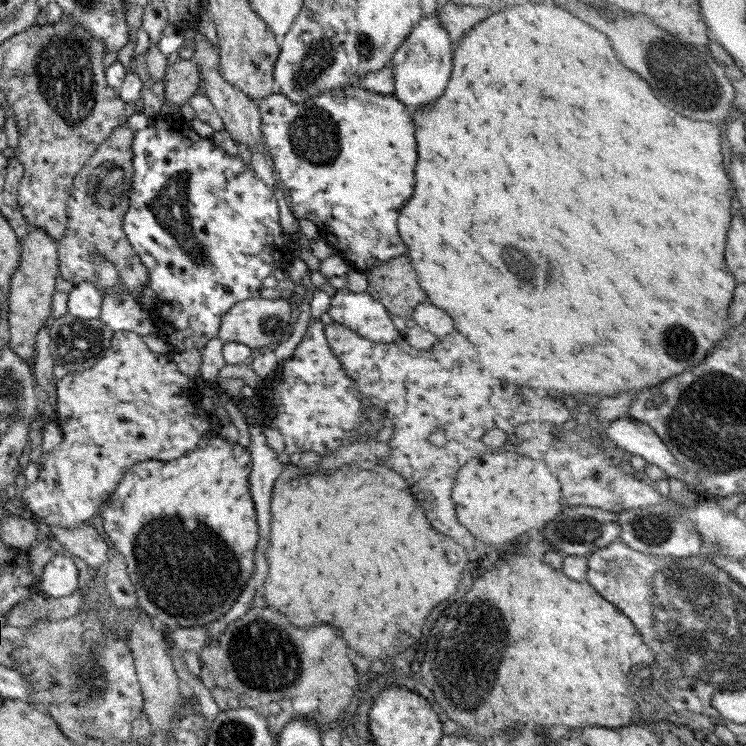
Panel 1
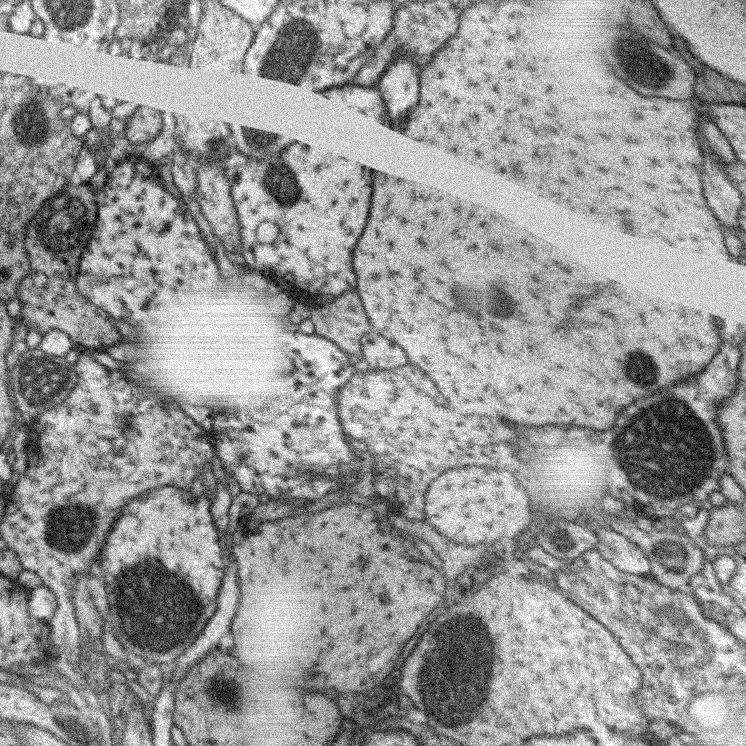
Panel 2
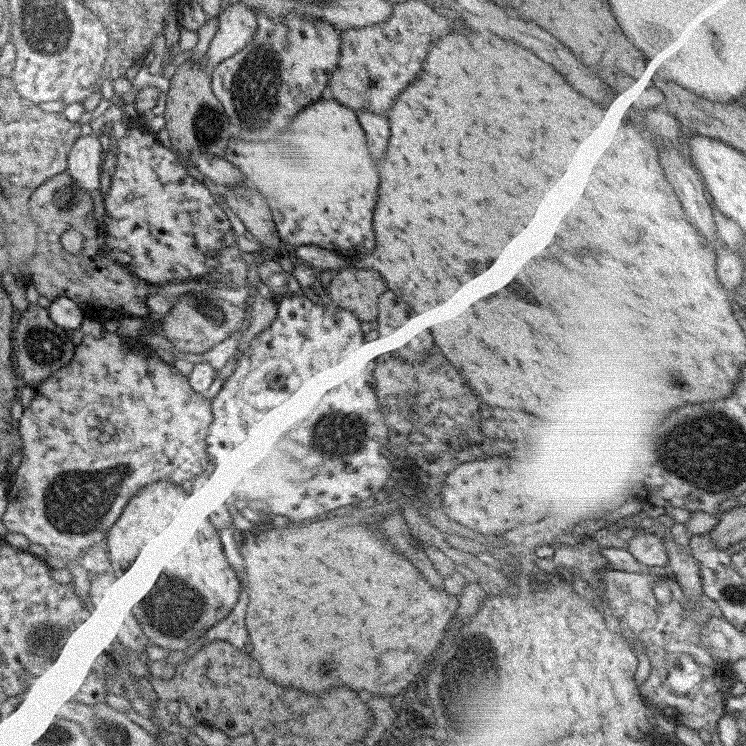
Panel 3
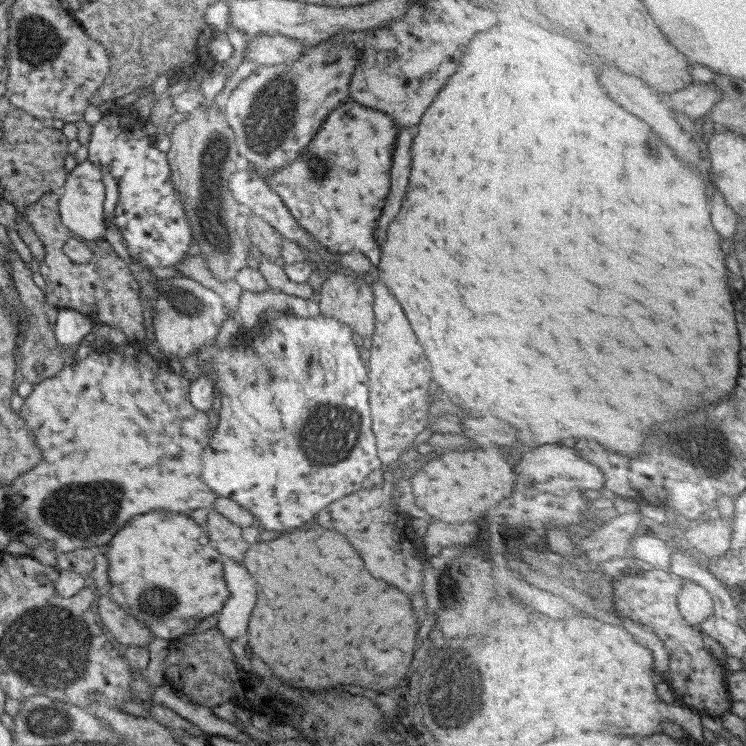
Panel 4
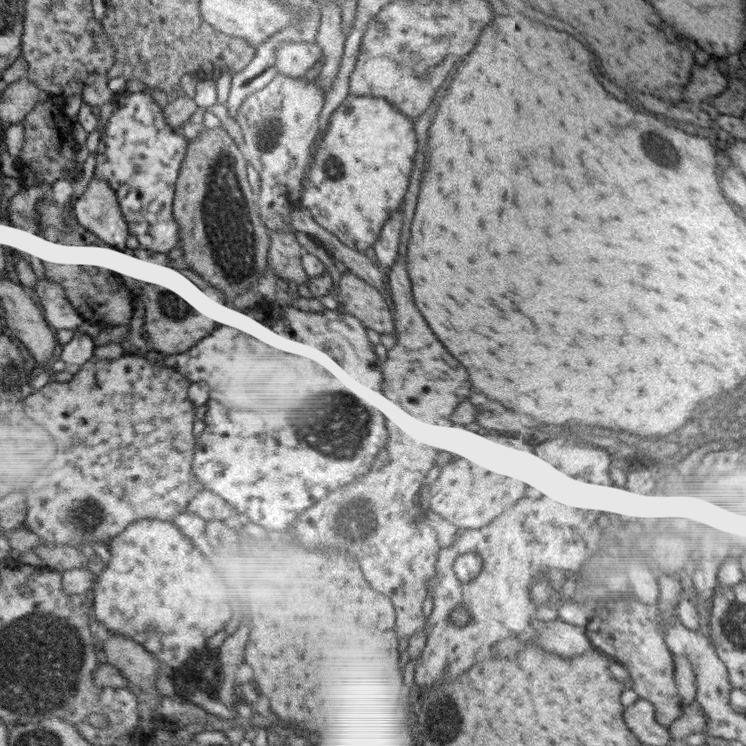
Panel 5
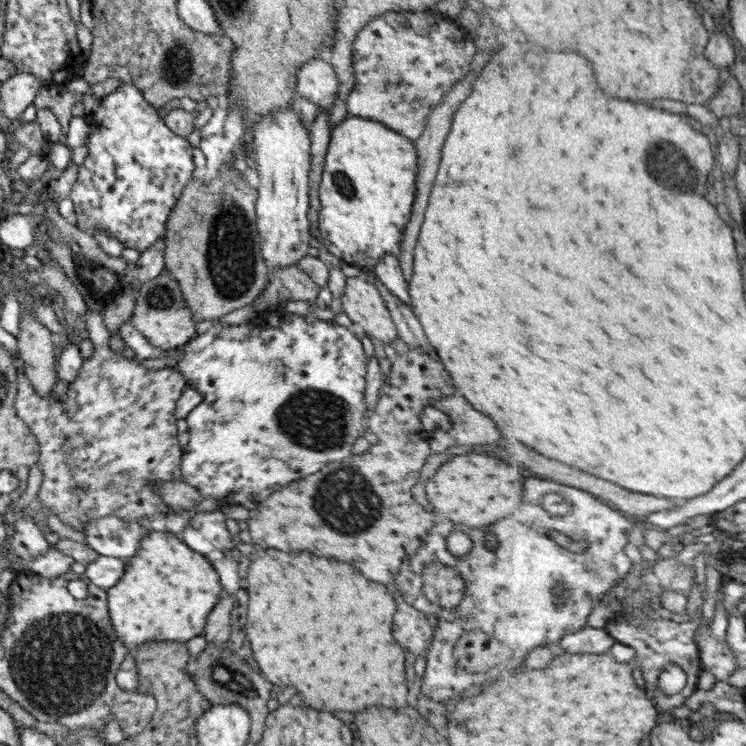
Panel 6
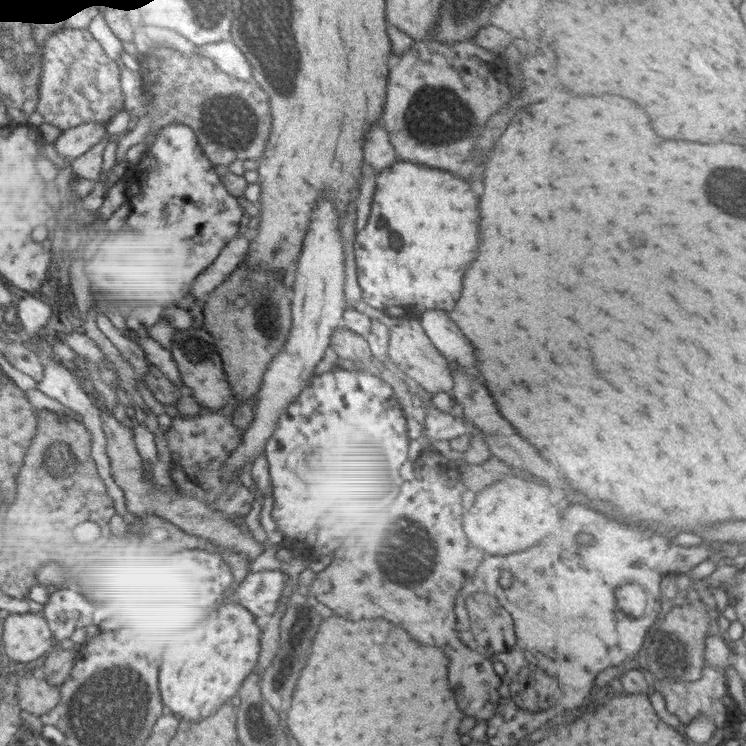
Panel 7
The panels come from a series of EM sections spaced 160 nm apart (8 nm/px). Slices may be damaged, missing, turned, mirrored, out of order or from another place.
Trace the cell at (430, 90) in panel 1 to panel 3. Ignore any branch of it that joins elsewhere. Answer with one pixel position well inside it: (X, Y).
(375, 126)

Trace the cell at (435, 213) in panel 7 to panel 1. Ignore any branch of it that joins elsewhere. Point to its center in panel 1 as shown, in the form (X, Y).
(347, 157)

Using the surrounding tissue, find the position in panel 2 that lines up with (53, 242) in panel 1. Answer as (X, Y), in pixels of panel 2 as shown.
(3, 283)

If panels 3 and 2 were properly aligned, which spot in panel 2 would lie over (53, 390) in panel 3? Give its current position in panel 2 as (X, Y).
(55, 418)

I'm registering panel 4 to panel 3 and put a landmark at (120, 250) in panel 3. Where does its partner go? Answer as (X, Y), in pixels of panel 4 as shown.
(121, 256)

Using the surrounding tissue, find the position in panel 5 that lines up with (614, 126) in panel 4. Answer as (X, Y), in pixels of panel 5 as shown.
(616, 117)

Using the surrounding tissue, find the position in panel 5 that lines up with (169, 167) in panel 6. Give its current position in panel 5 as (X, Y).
(175, 163)

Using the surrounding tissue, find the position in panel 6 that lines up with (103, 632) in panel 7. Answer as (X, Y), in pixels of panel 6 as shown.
(47, 586)

